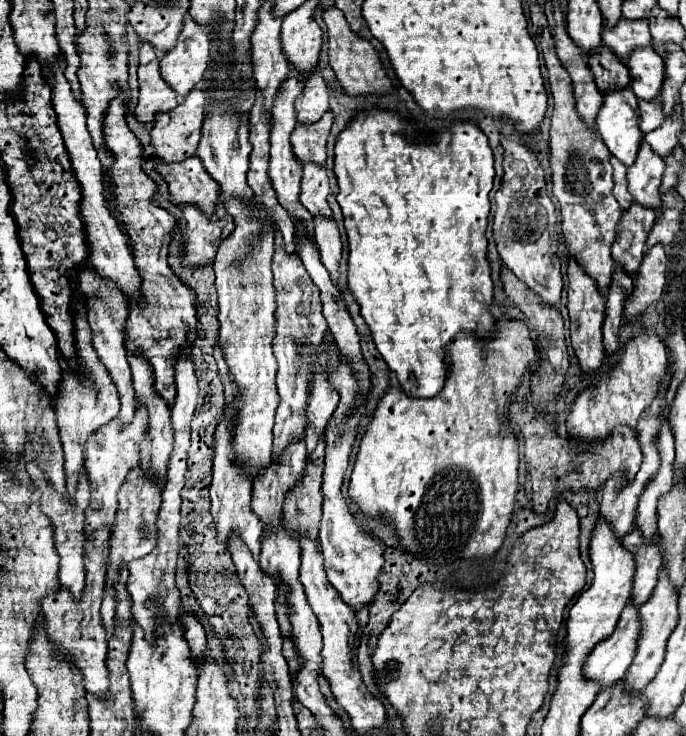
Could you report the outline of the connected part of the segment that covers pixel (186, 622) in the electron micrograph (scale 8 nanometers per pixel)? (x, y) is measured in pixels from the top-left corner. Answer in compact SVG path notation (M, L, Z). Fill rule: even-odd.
M183 614L181 616L181 622L185 626L185 638L187 638L189 646L191 646L191 654L199 662L203 658L203 654L207 652L207 636L205 636L205 630L203 630L201 622L193 614Z

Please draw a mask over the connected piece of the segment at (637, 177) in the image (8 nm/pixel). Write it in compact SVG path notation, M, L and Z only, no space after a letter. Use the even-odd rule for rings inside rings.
M645 140L641 142L641 150L637 154L637 162L627 168L627 184L629 192L635 202L661 210L661 196L659 196L659 184L663 178L665 162L661 156L653 154L649 146L645 146Z

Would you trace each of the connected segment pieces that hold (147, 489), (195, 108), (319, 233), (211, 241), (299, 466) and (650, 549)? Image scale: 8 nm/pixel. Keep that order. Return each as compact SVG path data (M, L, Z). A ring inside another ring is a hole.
M141 466L137 470L133 470L133 474L129 474L129 482L125 482L125 486L121 486L121 494L119 494L119 508L117 508L117 522L113 526L111 538L109 538L109 572L107 572L107 584L105 584L105 598L103 598L103 606L101 606L101 616L103 616L103 624L107 630L107 636L113 634L113 612L115 612L115 596L113 596L113 584L119 578L119 564L129 564L135 558L141 558L143 554L149 554L155 546L155 522L157 522L157 512L159 512L159 504L161 498L157 498L161 494L161 478L145 472ZM141 524L147 524L151 530L147 532L147 538L143 538L141 532Z
M193 90L183 104L179 104L169 114L157 114L155 126L151 128L151 144L155 148L155 156L163 162L183 162L195 156L197 142L201 138L201 126L205 118L205 94L201 90Z
M315 216L315 244L323 266L327 268L333 284L339 282L339 260L341 260L341 238L335 220Z
M183 206L185 216L185 240L183 240L183 260L185 268L201 268L213 262L221 232L227 224L227 218L207 218L197 206Z
M297 442L297 446L289 446L285 454L281 454L281 462L271 462L269 470L253 482L253 502L251 508L259 516L265 526L273 526L281 522L281 508L289 488L295 486L301 476L307 460L305 442Z
M633 530L623 538L623 546L633 552L635 562L637 562L637 572L635 572L635 584L633 584L633 602L643 604L653 586L657 584L657 576L661 570L661 550L657 550L657 538L645 546L641 542L641 530Z

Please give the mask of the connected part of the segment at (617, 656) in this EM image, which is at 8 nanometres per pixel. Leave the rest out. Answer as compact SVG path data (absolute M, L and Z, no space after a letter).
M625 606L615 632L595 646L585 662L585 676L609 688L617 684L629 662L633 662L633 650L637 650L637 630L641 630L641 618L637 618L637 606Z

